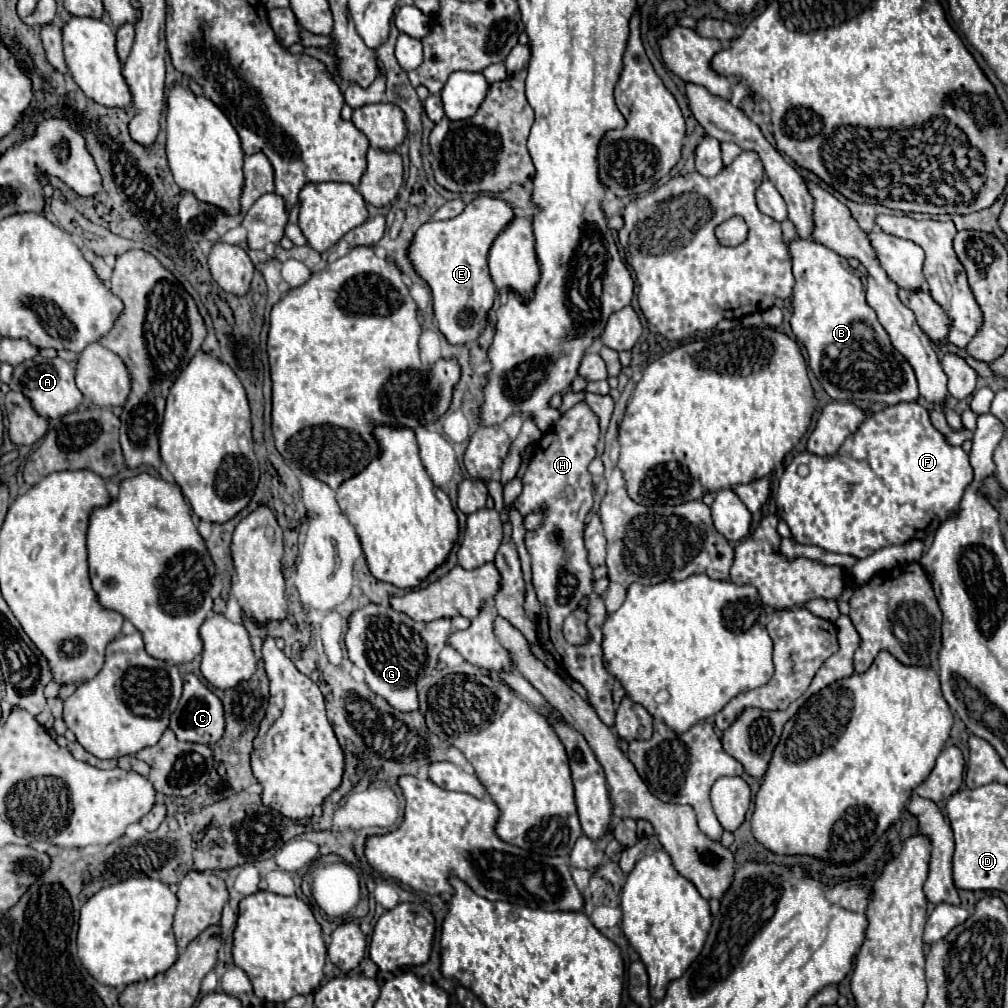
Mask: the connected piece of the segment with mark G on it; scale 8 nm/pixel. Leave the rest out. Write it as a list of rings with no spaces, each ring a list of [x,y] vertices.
[[[368,604],[350,616],[346,650],[350,660],[364,670],[366,684],[374,694],[382,696],[400,712],[414,712],[420,708],[416,680],[426,670],[426,666],[438,664],[438,654],[448,644],[450,632],[452,624],[448,618],[434,622],[414,622],[404,612],[396,612],[390,606]]]

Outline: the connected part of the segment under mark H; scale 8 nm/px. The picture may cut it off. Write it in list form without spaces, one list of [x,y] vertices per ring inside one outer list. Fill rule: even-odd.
[[[578,402],[574,408],[562,414],[562,418],[556,422],[556,426],[540,438],[540,442],[534,448],[534,456],[526,468],[526,474],[522,478],[524,482],[524,492],[522,504],[520,504],[520,514],[528,516],[532,512],[542,512],[544,520],[536,530],[526,532],[526,548],[532,558],[532,586],[538,594],[542,612],[538,618],[538,626],[542,630],[544,644],[548,646],[550,654],[556,658],[558,666],[564,668],[576,682],[580,682],[586,692],[588,692],[588,702],[594,706],[598,718],[606,726],[614,726],[614,704],[612,704],[612,686],[616,678],[604,668],[602,662],[602,624],[608,616],[606,606],[602,598],[594,592],[594,576],[592,576],[592,566],[588,562],[588,552],[584,546],[584,520],[592,508],[592,494],[594,494],[594,484],[592,484],[592,474],[588,472],[588,464],[596,456],[596,442],[600,438],[600,428],[598,428],[598,416],[586,406],[586,402]],[[580,600],[588,600],[588,616],[590,616],[590,642],[584,646],[572,646],[564,640],[562,636],[562,622],[564,618],[574,612],[580,606]]]

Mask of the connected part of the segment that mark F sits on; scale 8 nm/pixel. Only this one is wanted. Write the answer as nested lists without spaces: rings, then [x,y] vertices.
[[[898,402],[894,406],[886,406],[880,412],[874,412],[872,416],[868,416],[864,422],[860,422],[858,430],[854,434],[850,434],[846,438],[844,444],[840,446],[836,456],[830,458],[822,458],[822,456],[810,456],[810,454],[798,454],[792,464],[784,470],[784,476],[780,478],[780,486],[776,492],[776,506],[780,508],[780,518],[788,524],[792,538],[800,544],[814,544],[820,546],[828,552],[836,552],[836,554],[848,554],[854,558],[866,558],[870,554],[874,554],[876,550],[884,548],[884,546],[894,546],[894,544],[904,544],[910,540],[918,540],[924,536],[924,530],[934,522],[934,524],[942,524],[946,522],[952,514],[960,512],[960,502],[964,492],[972,486],[974,482],[974,470],[970,466],[968,454],[962,450],[962,446],[952,446],[948,444],[946,436],[942,432],[938,432],[930,418],[928,418],[928,410],[924,406],[920,406],[918,402]]]

